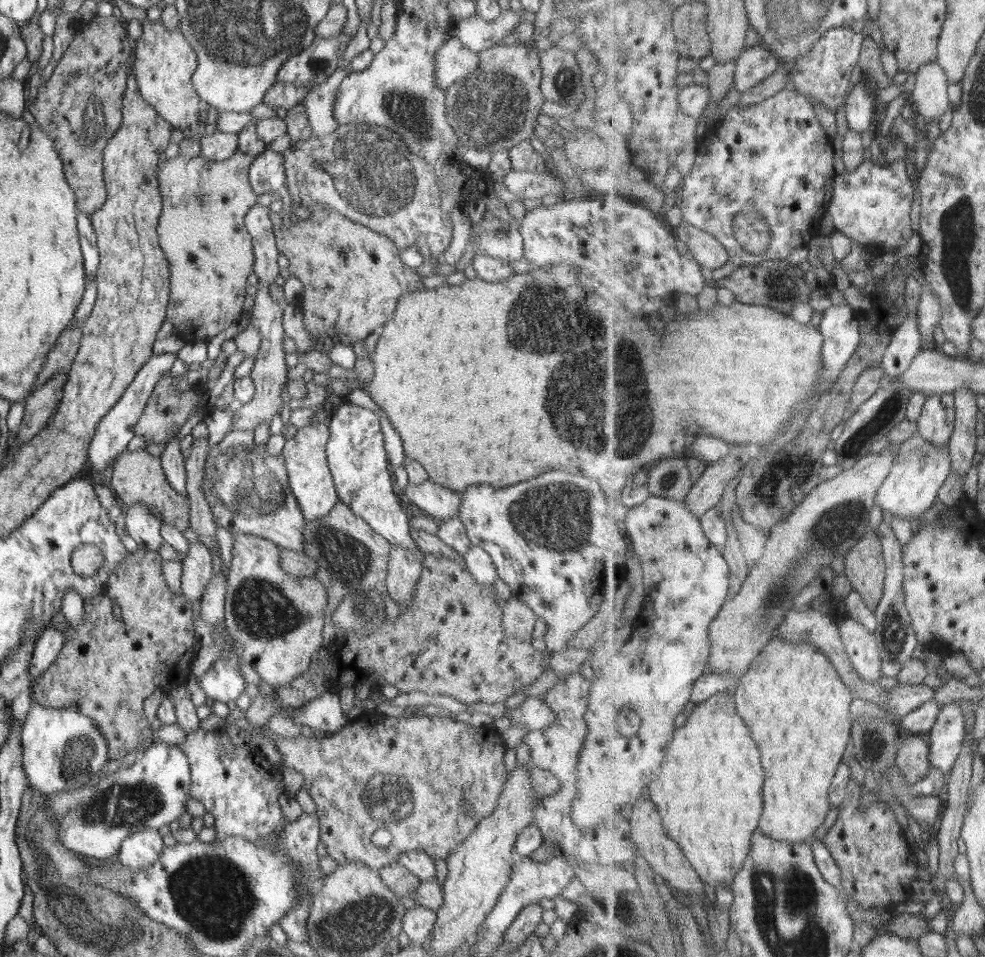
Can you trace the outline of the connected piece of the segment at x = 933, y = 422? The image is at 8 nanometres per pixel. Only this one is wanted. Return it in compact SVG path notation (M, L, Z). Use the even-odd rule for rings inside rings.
M944 394L932 396L924 406L924 413L919 419L919 434L940 446L951 446L957 428L957 396Z

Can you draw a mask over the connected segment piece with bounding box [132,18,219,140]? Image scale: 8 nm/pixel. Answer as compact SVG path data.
M142 18L141 25L142 36L136 40L132 73L136 76L138 90L140 90L142 98L149 102L156 109L156 112L163 119L166 119L173 128L179 128L186 137L201 140L202 137L216 132L219 112L201 96L198 96L192 84L192 73L196 71L198 66L197 55L190 42L184 37L184 33L180 28L167 30L161 19L150 21Z

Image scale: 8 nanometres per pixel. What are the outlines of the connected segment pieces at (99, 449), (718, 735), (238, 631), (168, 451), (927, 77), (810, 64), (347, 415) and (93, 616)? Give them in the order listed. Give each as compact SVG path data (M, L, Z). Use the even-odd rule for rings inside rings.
M148 360L144 366L136 373L133 382L126 387L126 391L122 397L116 402L116 405L97 423L95 434L90 440L88 446L87 458L90 460L90 468L94 477L102 481L103 472L110 466L116 458L123 454L128 446L128 443L135 436L134 426L142 417L146 404L152 395L154 386L163 377L168 370L162 370L160 374L154 370L156 364L152 360Z
M728 691L726 693L720 693L715 697L712 697L708 701L697 704L697 708L693 714L688 718L688 721L683 727L680 727L675 734L676 738L670 745L670 752L668 753L667 760L662 765L662 772L660 772L660 780L654 780L649 790L649 797L656 800L660 807L660 812L664 817L664 823L670 831L670 835L674 837L686 851L688 858L694 864L694 867L698 870L701 878L704 882L717 887L731 886L734 884L734 880L741 873L747 865L748 857L752 854L754 849L754 837L756 831L761 828L761 822L764 818L766 810L767 800L765 798L765 786L766 784L766 768L764 768L764 762L762 762L762 750L760 750L760 744L752 738L752 730L748 726L748 722L744 720L744 716L740 714L736 693Z
M257 535L234 536L229 569L224 622L231 638L240 642L243 647L241 661L250 663L261 680L276 689L291 684L300 675L306 673L312 658L323 647L324 609L328 603L324 584L313 576L298 577L286 574L280 566L278 544Z
M178 436L170 437L164 443L164 452L160 454L159 460L170 486L176 489L178 493L182 493L182 495L188 497L186 490L187 470L185 469L185 459L182 456L180 442Z
M930 62L916 74L917 82L911 98L915 109L927 124L940 120L952 105L951 78L940 62Z
M851 26L830 29L826 36L817 42L814 50L810 50L805 57L791 65L792 82L802 93L822 101L836 113L840 108L847 106L848 94L851 93L852 82L854 82L854 70L861 65L864 46L864 34L856 32Z
M343 403L337 412L328 416L326 422L329 436L326 444L327 464L332 474L338 498L348 505L355 516L361 517L380 537L384 537L392 545L400 545L418 553L419 547L409 534L410 513L404 511L399 498L392 488L392 476L388 472L389 459L385 450L385 440L381 432L381 423L378 414L371 410L355 406L352 403Z
M139 548L134 552L128 551L126 558L119 562L108 577L106 588L108 594L103 592L100 595L86 597L84 602L84 612L86 612L86 621L84 624L72 626L69 632L66 632L66 642L63 649L60 650L56 661L48 666L48 670L36 677L33 682L32 696L34 702L38 702L44 708L66 708L74 710L92 718L106 742L108 742L109 759L119 759L132 752L140 755L154 742L154 730L151 723L144 714L144 699L150 696L156 688L164 686L166 690L182 687L188 682L191 671L191 660L200 649L198 636L195 634L195 625L193 624L193 603L183 594L174 593L169 589L167 582L162 574L163 559L158 551L151 551ZM126 592L132 592L126 596L130 604L126 604L126 612L136 612L144 614L140 622L122 622L120 617L114 616L114 604L120 606L120 596ZM142 602L150 604L148 608L142 608Z

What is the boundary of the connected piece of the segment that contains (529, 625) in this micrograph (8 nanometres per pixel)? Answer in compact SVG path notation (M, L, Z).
M507 596L502 611L502 626L508 636L518 640L531 642L534 624L537 620L535 612L523 601L514 596Z

